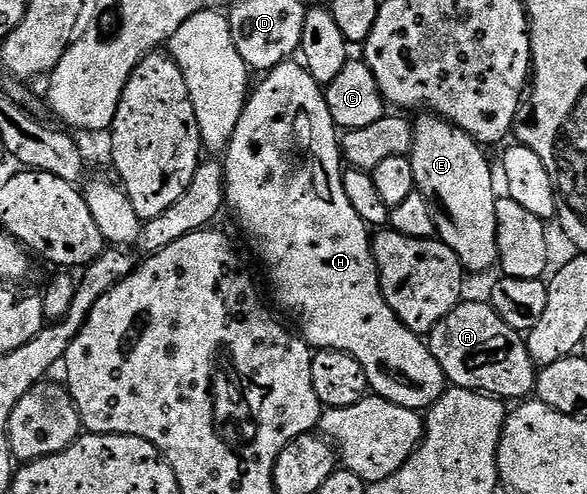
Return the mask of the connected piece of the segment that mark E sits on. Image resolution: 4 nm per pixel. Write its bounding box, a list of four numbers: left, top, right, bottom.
[408,113,500,272]

